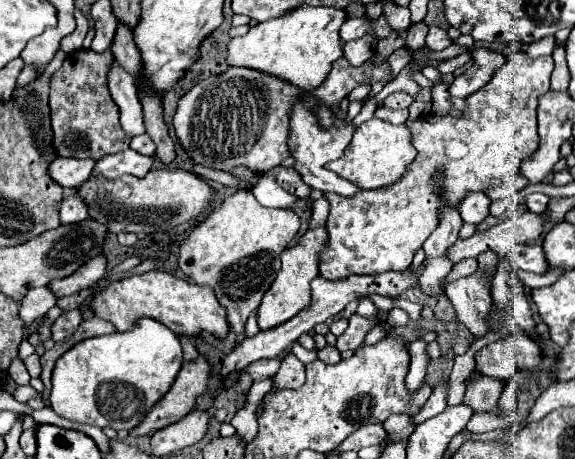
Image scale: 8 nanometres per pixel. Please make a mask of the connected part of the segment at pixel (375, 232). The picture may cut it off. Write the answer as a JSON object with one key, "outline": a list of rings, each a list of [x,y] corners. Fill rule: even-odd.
{"outline":[[[514,52],[484,88],[466,98],[468,110],[462,114],[464,118],[436,118],[428,114],[414,122],[408,120],[418,156],[398,182],[386,188],[362,190],[352,198],[324,194],[330,200],[326,221],[330,242],[320,256],[320,276],[326,280],[338,280],[352,274],[406,270],[412,264],[416,250],[438,226],[436,212],[440,198],[434,194],[438,182],[432,180],[432,174],[438,168],[446,174],[442,184],[452,206],[458,206],[458,200],[462,200],[466,190],[482,192],[498,186],[508,174],[518,176],[518,164],[522,158],[538,148],[538,96],[548,92],[552,70],[552,56],[532,60],[526,52]]]}

